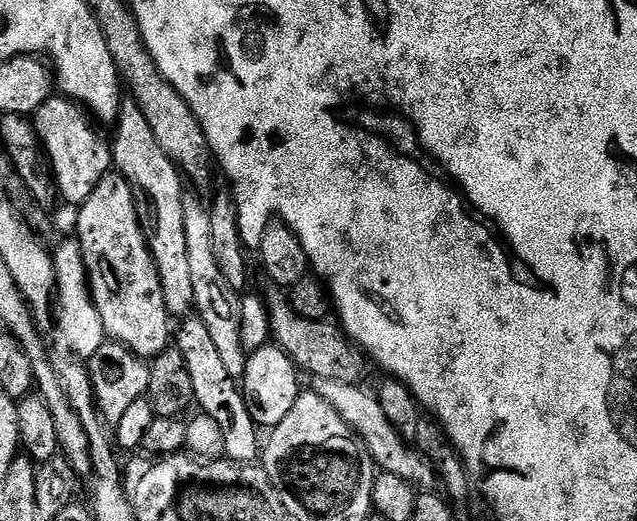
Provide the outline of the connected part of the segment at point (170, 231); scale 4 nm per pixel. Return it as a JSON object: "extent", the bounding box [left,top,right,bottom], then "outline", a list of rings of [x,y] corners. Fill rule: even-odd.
{"extent":[111,101,195,319],"outline":[[[132,101],[121,102],[121,110],[115,122],[117,134],[111,137],[113,169],[133,189],[141,231],[153,256],[159,279],[163,285],[163,303],[170,318],[184,319],[194,312],[195,286],[191,283],[191,266],[187,260],[187,231],[183,231],[183,203],[186,194],[181,193],[183,178],[177,165],[159,147],[143,111]]]}

